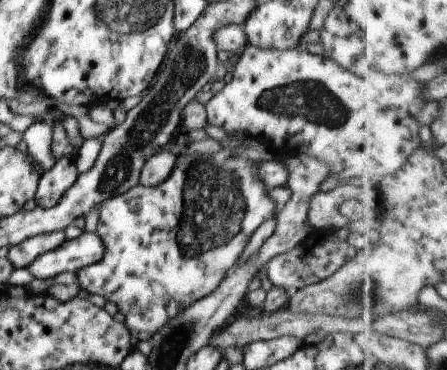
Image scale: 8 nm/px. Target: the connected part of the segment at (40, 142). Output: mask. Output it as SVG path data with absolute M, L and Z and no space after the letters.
M34 122L23 133L27 144L26 152L41 166L43 173L53 169L56 157L52 152L52 125L47 122Z

